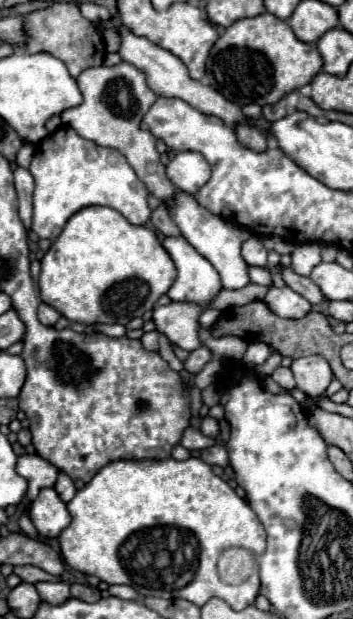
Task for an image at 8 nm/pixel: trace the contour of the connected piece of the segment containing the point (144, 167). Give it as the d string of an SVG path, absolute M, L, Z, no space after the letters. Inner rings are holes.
M122 61L120 65L114 65L114 67L104 67L104 65L90 67L82 71L82 75L76 81L84 95L84 103L80 103L78 107L66 109L60 115L62 123L70 125L80 137L90 139L96 145L118 149L132 165L138 179L146 185L148 193L160 199L162 205L170 207L174 201L174 195L178 195L178 189L166 177L166 167L160 163L160 155L156 151L156 139L150 135L150 131L140 129L142 115L158 99L158 95L146 85L146 77L142 75L142 71ZM108 97L114 97L112 105L106 103Z

